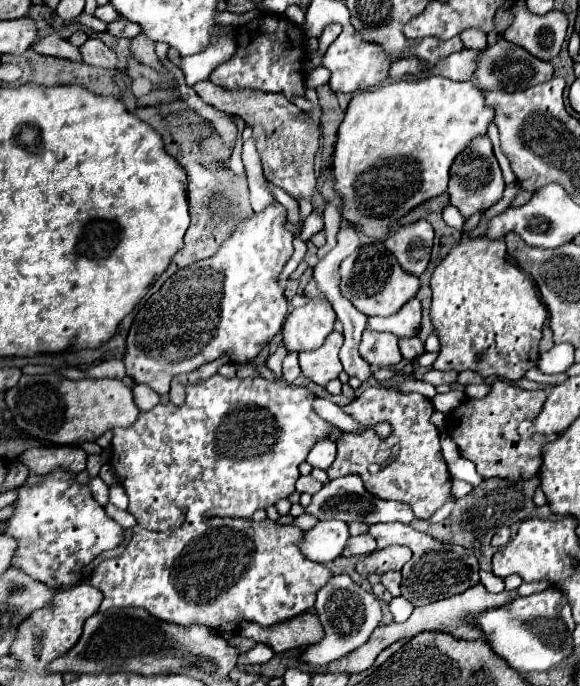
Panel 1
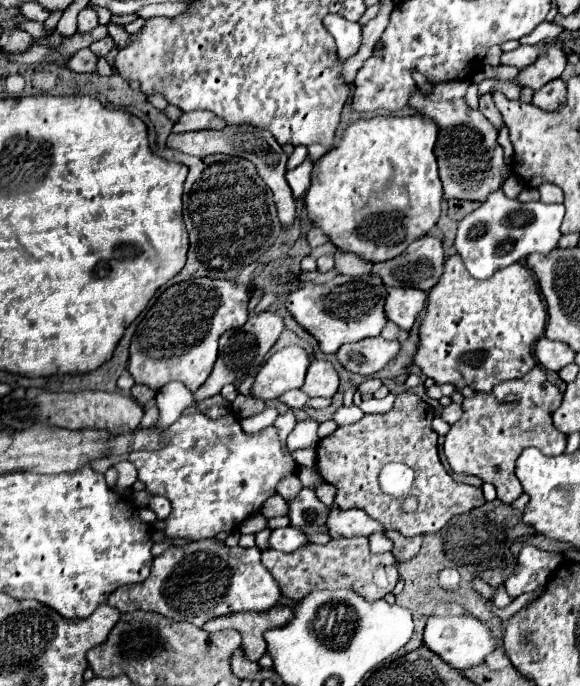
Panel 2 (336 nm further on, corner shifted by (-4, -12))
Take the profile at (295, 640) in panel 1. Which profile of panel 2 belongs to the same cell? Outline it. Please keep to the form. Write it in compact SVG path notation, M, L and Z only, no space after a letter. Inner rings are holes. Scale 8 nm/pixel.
M278 604L276 608L270 608L268 612L236 612L232 616L220 616L216 620L208 620L202 628L208 632L234 628L242 634L242 650L244 656L256 662L262 654L266 654L264 644L264 632L270 628L284 626L292 620L292 608Z

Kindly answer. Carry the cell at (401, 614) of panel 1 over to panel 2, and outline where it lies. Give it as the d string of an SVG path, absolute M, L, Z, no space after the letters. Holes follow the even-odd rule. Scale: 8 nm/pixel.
M430 616L424 628L424 644L456 670L466 670L484 662L498 646L490 628L474 616Z

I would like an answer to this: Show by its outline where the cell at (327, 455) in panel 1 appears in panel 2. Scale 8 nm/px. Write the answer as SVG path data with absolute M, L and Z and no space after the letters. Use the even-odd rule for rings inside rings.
M314 420L296 422L294 430L288 434L288 448L290 450L316 448L316 430L318 430L318 422Z

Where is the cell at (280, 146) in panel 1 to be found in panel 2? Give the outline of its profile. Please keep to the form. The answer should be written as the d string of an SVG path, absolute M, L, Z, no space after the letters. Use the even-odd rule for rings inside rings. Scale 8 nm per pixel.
M192 110L192 112L184 112L180 116L180 120L174 124L172 132L194 132L200 128L224 128L224 120L216 118L212 112L208 110Z

